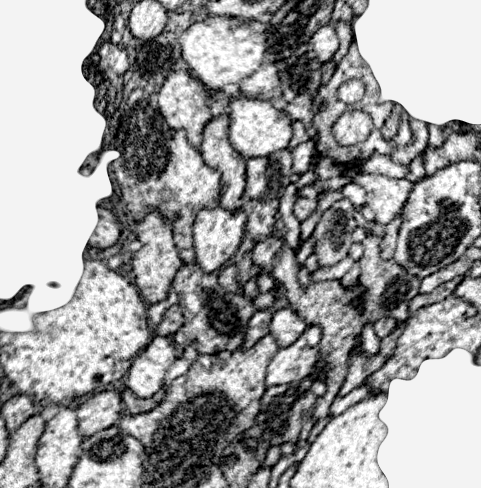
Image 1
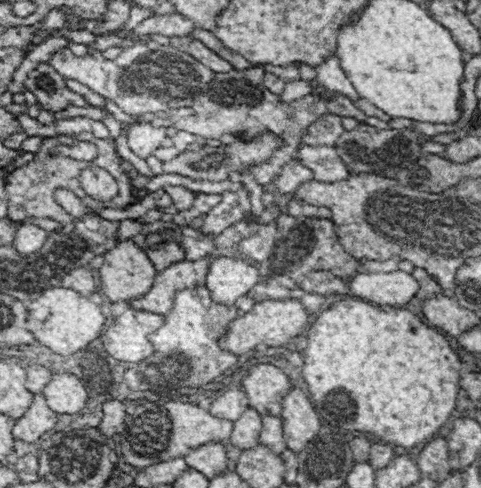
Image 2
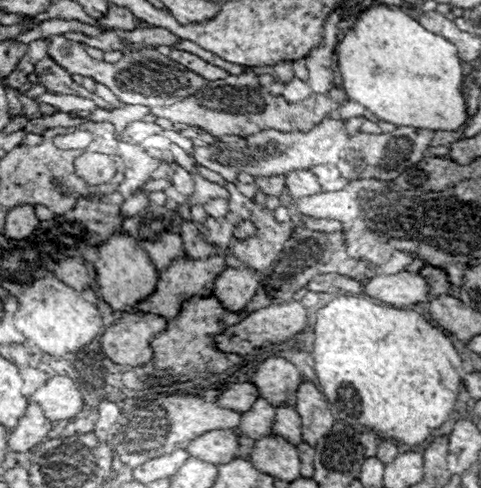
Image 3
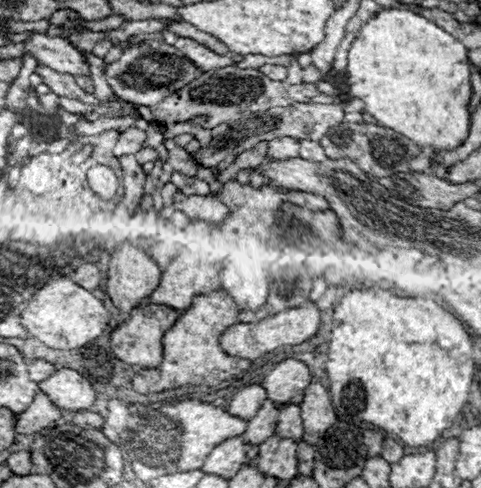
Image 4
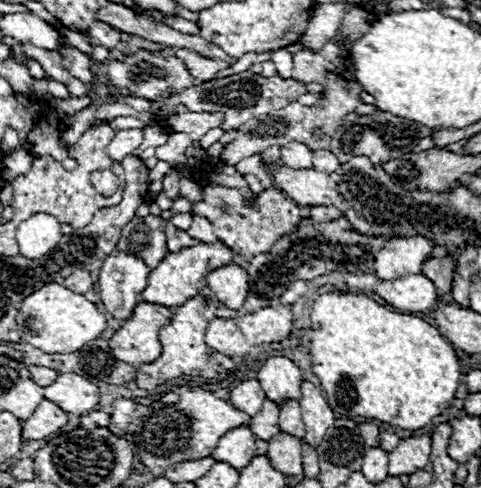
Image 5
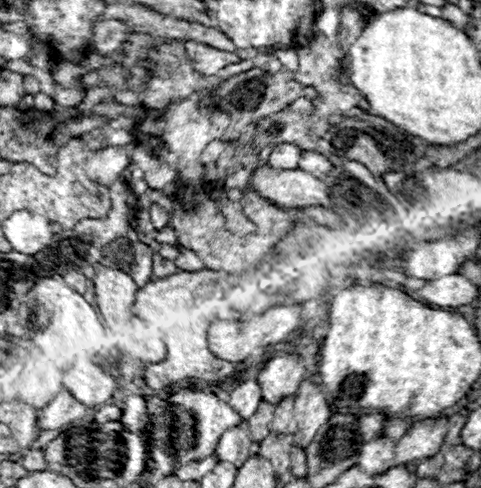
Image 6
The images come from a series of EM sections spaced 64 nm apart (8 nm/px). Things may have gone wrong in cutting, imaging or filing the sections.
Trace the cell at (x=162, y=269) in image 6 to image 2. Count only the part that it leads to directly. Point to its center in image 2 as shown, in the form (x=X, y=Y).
(x=198, y=246)

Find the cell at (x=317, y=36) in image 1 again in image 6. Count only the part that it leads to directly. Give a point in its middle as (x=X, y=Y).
(x=27, y=232)

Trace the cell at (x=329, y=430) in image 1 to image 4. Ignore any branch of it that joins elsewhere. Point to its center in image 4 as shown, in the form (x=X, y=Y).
(x=408, y=74)

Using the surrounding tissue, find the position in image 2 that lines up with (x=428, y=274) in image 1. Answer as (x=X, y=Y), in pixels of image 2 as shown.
(x=211, y=69)

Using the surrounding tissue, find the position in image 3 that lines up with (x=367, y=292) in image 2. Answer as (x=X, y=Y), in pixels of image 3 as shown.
(x=369, y=292)

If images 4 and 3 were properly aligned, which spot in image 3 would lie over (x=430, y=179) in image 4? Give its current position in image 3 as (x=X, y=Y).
(x=442, y=159)

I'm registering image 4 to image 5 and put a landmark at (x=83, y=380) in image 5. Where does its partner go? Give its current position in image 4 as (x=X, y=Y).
(x=83, y=377)

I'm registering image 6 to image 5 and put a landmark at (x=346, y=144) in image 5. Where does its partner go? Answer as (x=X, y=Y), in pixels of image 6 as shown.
(x=338, y=146)

